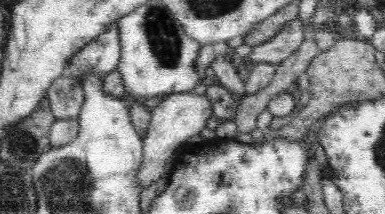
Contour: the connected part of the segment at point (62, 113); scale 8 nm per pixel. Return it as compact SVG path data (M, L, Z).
M65 75L54 80L46 95L56 119L69 120L80 113L84 92L80 81L73 76Z

